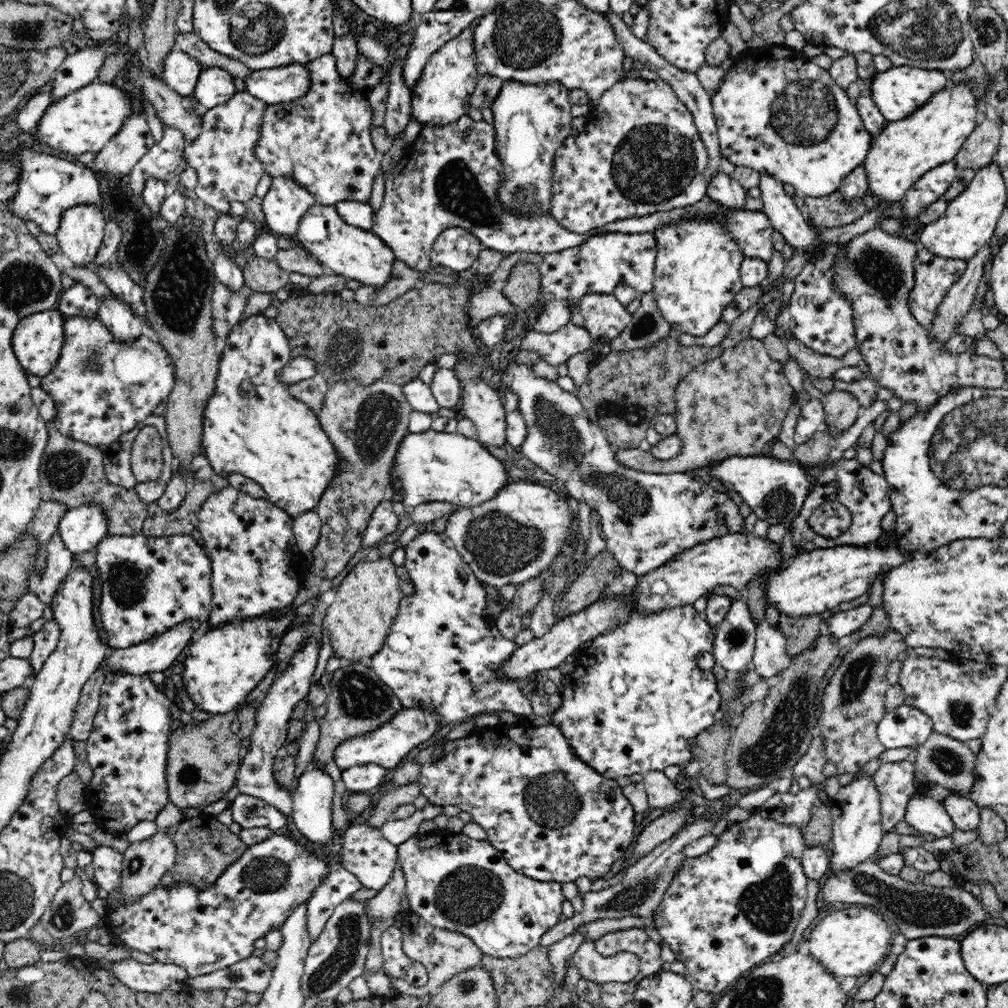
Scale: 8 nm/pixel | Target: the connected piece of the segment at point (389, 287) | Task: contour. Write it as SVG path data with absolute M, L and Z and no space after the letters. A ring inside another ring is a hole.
M394 259L388 280L383 285L377 287L362 285L360 288L355 290L355 300L363 306L388 304L395 298L398 298L401 294L404 294L407 290L422 285L420 280L422 279L423 273L424 272L416 272L415 270L412 270L412 268L401 260Z

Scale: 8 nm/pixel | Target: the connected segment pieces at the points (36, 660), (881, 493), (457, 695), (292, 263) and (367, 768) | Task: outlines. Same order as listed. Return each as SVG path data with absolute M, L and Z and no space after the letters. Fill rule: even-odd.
M54 619L50 620L50 622L46 622L42 630L34 633L33 636L35 644L32 655L29 657L32 672L26 680L27 683L24 684L26 687L30 685L36 674L40 672L44 663L52 655L52 652L56 651L61 638L60 625Z
M842 456L832 467L815 476L809 493L804 497L800 512L793 518L792 542L794 548L802 547L805 552L808 552L843 544L867 547L876 543L883 533L880 522L891 510L890 495L887 492L888 485L884 477L875 474L868 466L860 463L859 460L855 458L845 459ZM828 501L839 502L851 512L850 526L840 536L834 538L818 534L808 523L814 510Z
M423 531L418 533L415 538L408 544L402 546L405 550L405 567L410 573L410 581L414 582L416 585L416 592L413 595L404 595L402 601L399 605L399 612L394 620L391 628L389 629L389 634L387 635L384 646L379 653L374 654L372 658L367 662L370 668L376 672L377 678L381 680L382 683L389 686L399 698L403 709L420 709L424 713L434 715L436 717L436 723L438 727L445 727L450 724L457 722L465 722L479 715L481 712L491 712L491 711L508 711L510 713L522 716L522 719L526 718L533 711L531 708L530 701L522 693L521 688L518 687L518 679L512 677L506 677L503 672L504 664L508 660L512 659L514 652L517 650L517 645L514 641L507 641L506 638L501 634L495 625L496 620L487 614L487 596L486 591L482 589L482 583L474 575L474 572L469 567L469 564L461 558L459 552L455 549L451 538L446 535L444 531Z
M299 245L285 251L278 250L274 260L289 273L300 272L300 274L306 274L311 279L324 276L328 272L327 268L320 264L312 253Z
M368 763L348 768L341 771L341 774L347 790L355 794L376 788L390 772L379 764Z

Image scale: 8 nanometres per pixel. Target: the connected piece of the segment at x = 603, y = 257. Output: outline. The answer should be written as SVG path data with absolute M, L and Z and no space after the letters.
M605 232L594 235L580 246L567 248L560 252L546 253L544 260L538 266L541 274L541 298L539 303L547 304L547 311L544 311L532 326L532 330L540 334L552 334L565 324L570 322L570 315L566 305L569 302L578 306L580 297L588 293L610 294L618 283L624 283L635 288L638 293L645 293L653 288L655 275L655 256L657 253L656 241L652 233L622 233Z

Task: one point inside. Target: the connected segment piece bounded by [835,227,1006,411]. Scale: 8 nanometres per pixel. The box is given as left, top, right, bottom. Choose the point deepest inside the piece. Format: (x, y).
(876, 273)

